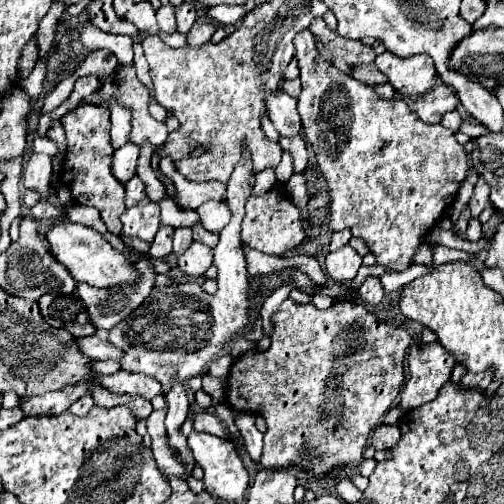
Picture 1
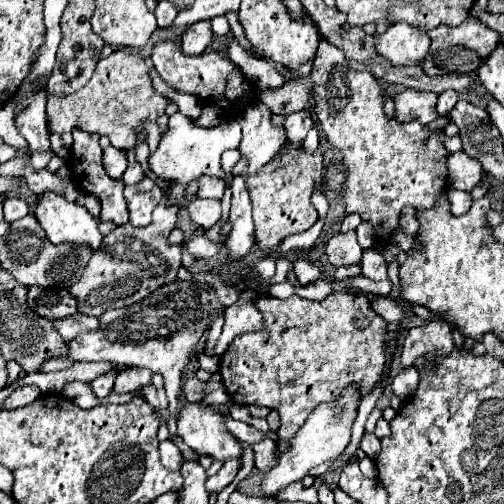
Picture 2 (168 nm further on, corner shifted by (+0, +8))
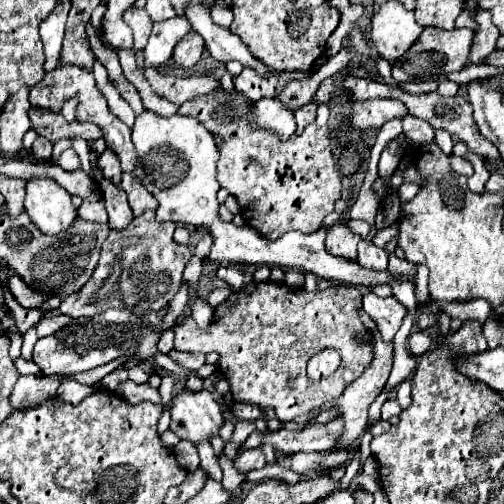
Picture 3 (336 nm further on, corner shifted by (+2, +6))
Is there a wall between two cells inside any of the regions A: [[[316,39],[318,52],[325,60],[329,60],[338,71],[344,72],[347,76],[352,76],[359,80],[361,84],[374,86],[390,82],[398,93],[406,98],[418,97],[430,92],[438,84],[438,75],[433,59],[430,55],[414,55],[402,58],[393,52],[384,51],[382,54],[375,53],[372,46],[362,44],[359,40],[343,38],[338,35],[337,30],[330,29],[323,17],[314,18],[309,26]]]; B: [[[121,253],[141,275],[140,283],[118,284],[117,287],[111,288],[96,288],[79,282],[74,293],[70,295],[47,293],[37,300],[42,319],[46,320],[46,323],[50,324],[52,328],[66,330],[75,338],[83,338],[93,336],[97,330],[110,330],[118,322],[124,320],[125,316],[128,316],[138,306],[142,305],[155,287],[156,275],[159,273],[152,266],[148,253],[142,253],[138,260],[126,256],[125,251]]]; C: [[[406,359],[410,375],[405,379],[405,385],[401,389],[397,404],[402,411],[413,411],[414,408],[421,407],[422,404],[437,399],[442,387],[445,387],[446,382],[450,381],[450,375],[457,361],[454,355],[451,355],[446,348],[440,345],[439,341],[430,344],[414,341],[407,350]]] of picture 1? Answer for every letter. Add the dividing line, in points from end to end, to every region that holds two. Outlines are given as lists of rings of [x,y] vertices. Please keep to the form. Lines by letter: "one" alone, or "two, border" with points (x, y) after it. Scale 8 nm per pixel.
A: two, border (377, 55), (374, 59), (374, 64), (389, 81)
B: two, border (74, 292), (81, 299), (89, 321), (97, 329)
C: one

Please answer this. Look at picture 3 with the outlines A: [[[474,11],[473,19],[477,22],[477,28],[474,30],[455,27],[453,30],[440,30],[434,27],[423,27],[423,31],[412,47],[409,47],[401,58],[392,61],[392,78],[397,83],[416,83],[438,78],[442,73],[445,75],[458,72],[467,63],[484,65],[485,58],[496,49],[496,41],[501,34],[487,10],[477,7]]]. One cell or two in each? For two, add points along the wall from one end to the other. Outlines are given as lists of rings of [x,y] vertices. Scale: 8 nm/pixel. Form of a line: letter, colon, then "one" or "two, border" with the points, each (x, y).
A: two, border (473, 30), (468, 54), (469, 62)

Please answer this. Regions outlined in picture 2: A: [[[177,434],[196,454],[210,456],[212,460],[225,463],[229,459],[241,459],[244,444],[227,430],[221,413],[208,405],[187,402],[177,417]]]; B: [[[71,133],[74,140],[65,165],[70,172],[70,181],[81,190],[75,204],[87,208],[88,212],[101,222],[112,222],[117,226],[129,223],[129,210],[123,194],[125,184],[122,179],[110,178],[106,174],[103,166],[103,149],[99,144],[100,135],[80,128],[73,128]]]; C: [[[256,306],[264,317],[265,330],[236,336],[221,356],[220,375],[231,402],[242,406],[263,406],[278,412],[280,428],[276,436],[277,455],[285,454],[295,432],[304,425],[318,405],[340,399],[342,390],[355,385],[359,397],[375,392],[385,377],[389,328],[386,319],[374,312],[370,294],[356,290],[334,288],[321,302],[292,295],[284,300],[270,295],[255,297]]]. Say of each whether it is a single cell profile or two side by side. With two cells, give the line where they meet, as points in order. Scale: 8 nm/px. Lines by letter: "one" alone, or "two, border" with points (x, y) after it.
A: one
B: two, border (81, 192), (90, 193), (99, 202), (100, 210), (98, 217)
C: one

